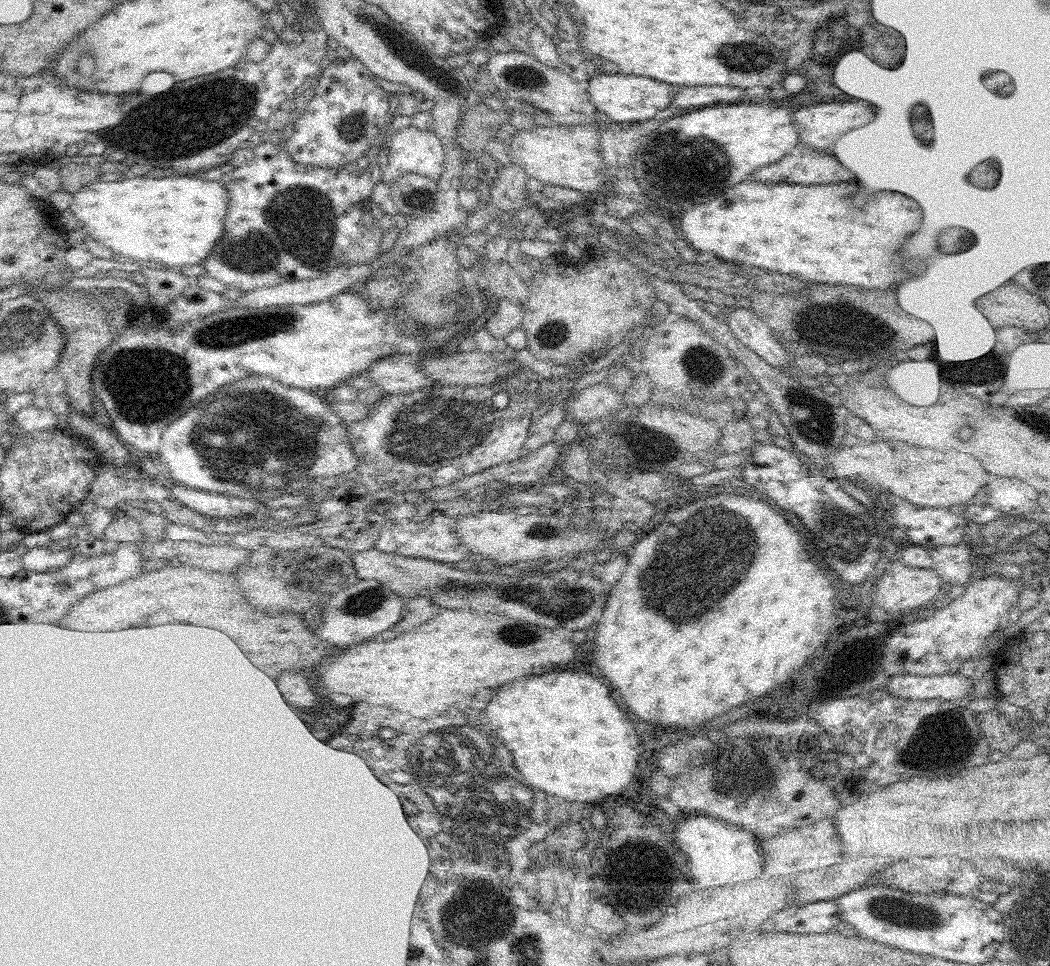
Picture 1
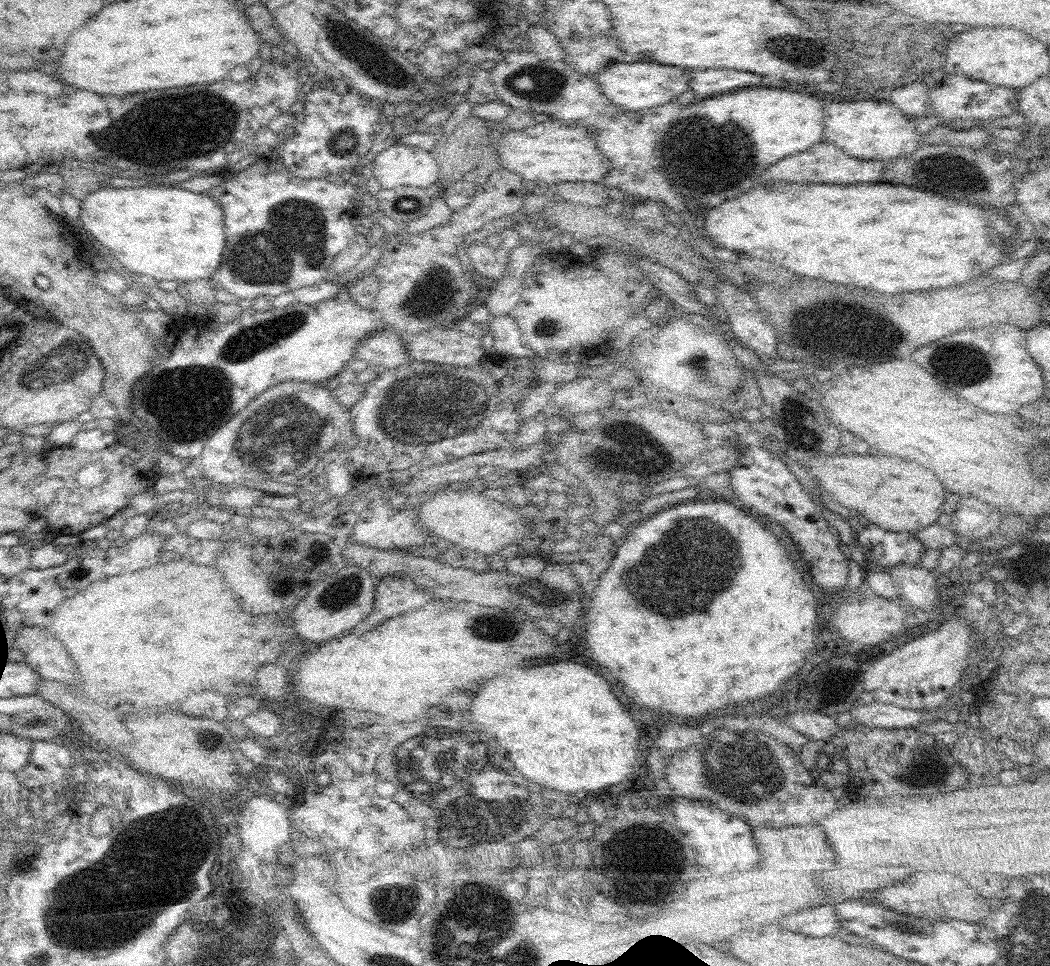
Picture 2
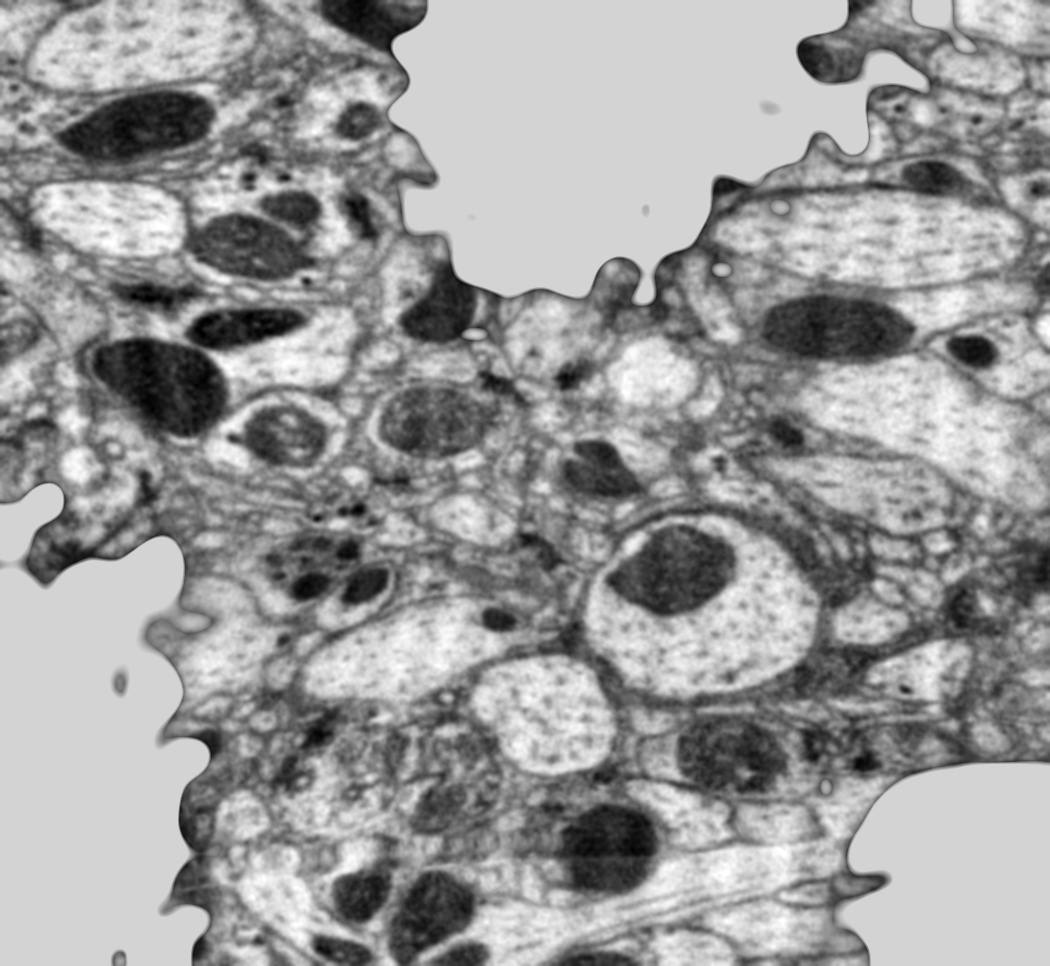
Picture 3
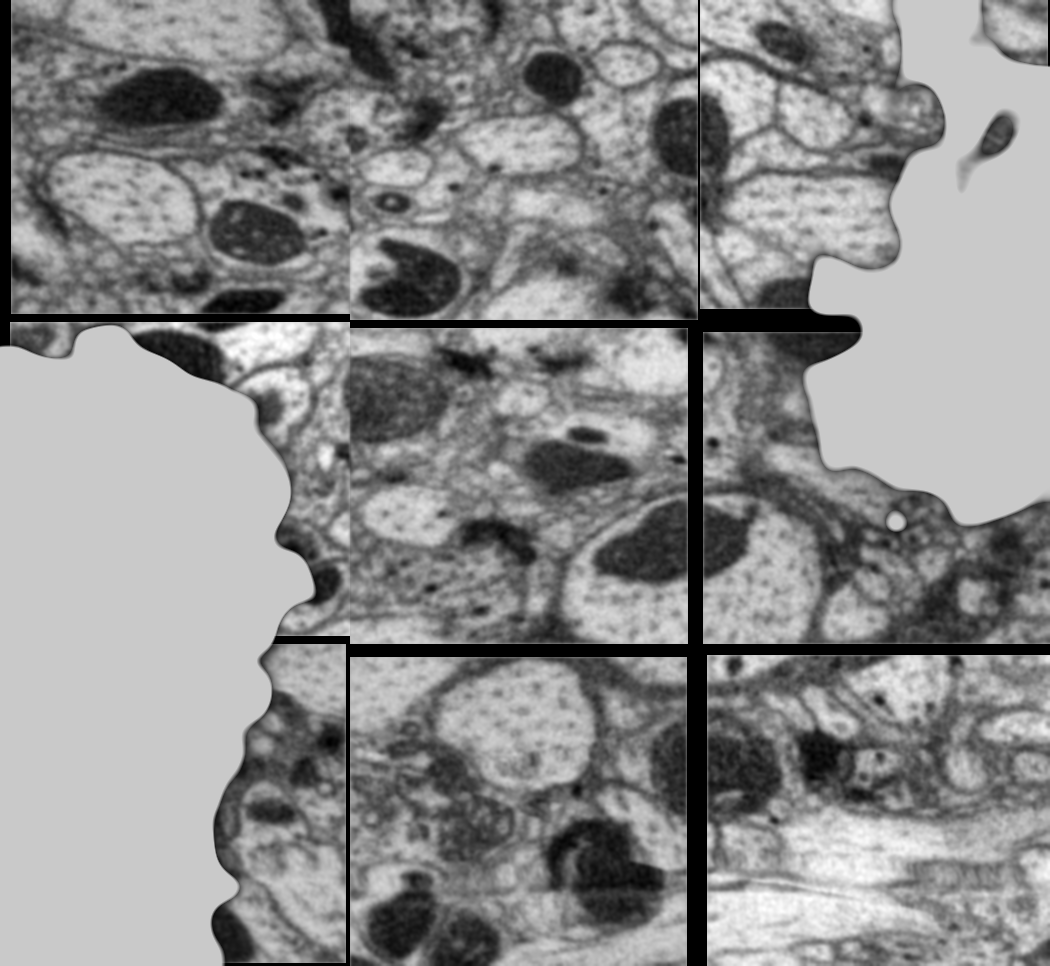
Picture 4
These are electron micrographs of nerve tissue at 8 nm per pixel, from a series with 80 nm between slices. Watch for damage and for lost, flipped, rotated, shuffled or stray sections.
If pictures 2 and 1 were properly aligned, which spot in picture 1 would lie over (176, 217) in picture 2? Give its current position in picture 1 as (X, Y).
(165, 205)

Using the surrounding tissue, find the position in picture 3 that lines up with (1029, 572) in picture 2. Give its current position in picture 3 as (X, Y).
(1043, 576)

